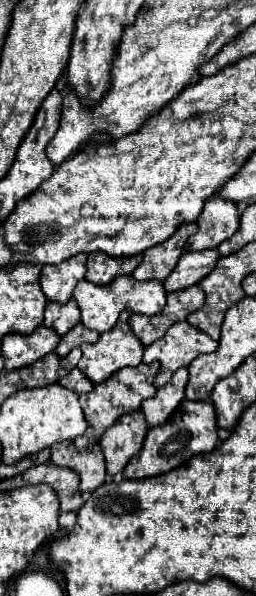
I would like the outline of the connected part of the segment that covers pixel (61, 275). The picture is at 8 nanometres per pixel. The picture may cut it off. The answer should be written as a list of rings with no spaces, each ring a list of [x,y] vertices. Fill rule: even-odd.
[[[78,253],[58,265],[44,265],[40,273],[40,287],[48,301],[66,303],[72,297],[72,291],[86,273],[86,253]]]

